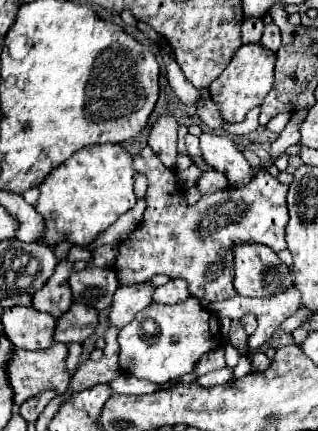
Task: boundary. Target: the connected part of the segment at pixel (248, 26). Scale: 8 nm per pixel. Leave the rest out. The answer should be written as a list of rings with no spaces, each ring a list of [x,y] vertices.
[[[258,17],[246,19],[242,23],[242,43],[260,43],[262,31],[264,31],[262,19],[258,19]]]

